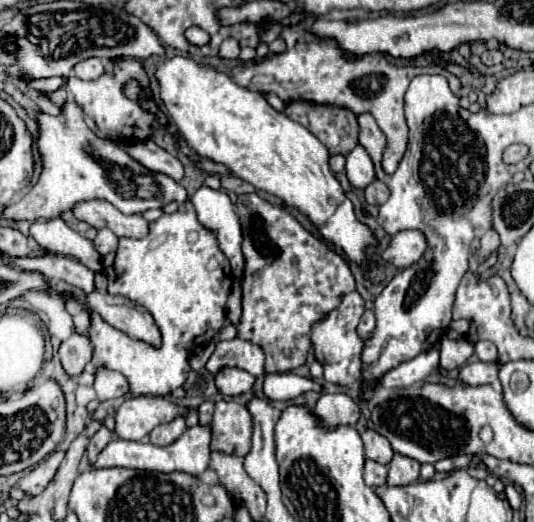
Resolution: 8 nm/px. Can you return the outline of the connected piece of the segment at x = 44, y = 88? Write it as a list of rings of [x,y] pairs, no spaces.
[[[53,77],[53,79],[45,79],[45,81],[31,81],[29,87],[31,87],[31,89],[37,89],[39,93],[51,93],[51,91],[55,91],[61,83],[63,83],[63,79]]]

